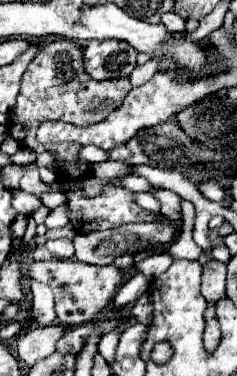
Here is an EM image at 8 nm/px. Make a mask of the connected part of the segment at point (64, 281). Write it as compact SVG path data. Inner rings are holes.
M49 260L49 262L29 262L27 264L29 276L47 284L55 296L55 312L57 320L63 326L81 326L91 320L101 320L105 306L111 304L113 296L119 290L123 270L115 264L109 266L85 266L77 260Z

